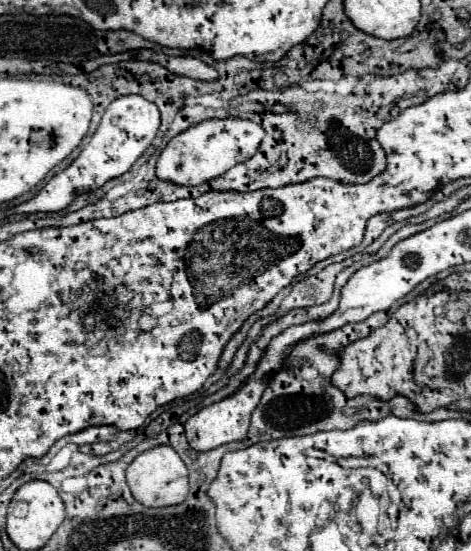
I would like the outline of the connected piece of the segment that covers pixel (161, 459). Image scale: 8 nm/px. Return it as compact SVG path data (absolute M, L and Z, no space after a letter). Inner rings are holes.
M157 445L153 449L143 451L133 459L133 463L127 467L127 483L133 493L133 497L143 503L145 507L165 507L165 505L177 505L183 503L189 493L187 483L187 467L183 459L177 455L177 451L169 445Z

